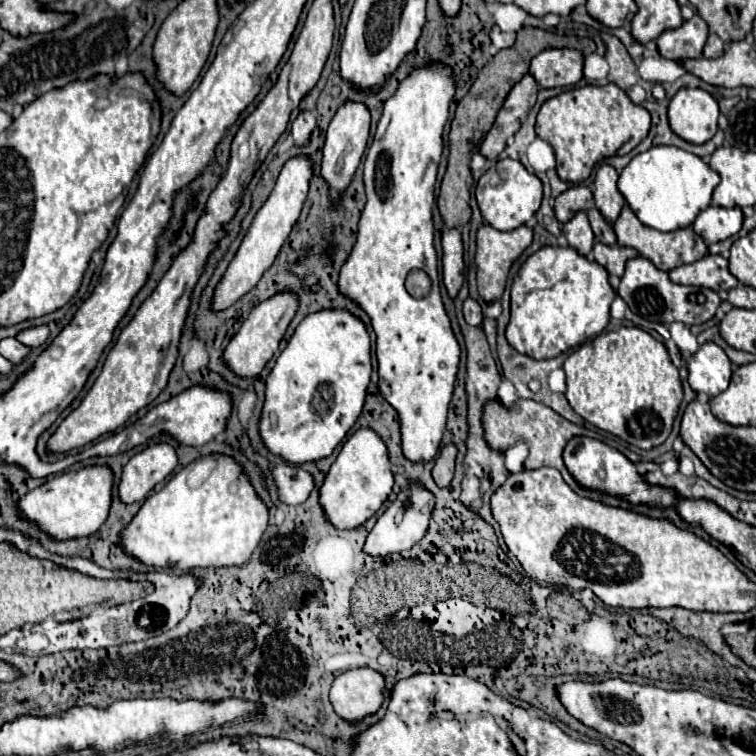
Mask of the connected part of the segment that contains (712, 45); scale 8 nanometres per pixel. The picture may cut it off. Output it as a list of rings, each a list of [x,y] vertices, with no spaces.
[[[709,33],[709,39],[707,39],[705,49],[703,49],[703,57],[715,59],[715,57],[721,57],[721,55],[723,55],[723,41],[719,39],[719,35]]]

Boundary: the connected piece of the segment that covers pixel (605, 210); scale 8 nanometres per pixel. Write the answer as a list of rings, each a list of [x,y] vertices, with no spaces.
[[[601,165],[595,173],[593,195],[595,195],[597,209],[603,213],[607,223],[613,223],[625,205],[625,197],[617,189],[617,177],[619,175],[611,165]]]

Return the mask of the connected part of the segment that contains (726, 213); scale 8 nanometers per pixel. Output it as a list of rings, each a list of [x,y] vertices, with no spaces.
[[[707,207],[705,211],[701,211],[693,223],[695,233],[699,233],[703,237],[703,241],[707,243],[717,243],[723,241],[731,235],[737,235],[743,223],[743,211],[739,207]]]

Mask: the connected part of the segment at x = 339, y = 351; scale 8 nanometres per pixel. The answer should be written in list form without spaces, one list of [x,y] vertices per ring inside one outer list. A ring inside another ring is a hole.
[[[321,309],[307,315],[297,325],[293,337],[277,357],[277,363],[265,381],[265,405],[259,431],[269,451],[295,465],[329,457],[345,439],[363,409],[371,371],[371,337],[367,325],[357,315],[347,309]]]

